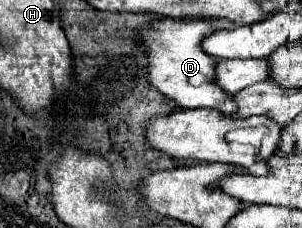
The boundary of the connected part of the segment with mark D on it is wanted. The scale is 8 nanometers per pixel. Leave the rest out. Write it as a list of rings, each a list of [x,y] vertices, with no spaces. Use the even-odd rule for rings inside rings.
[[[165,18],[147,34],[147,50],[151,50],[151,84],[163,94],[177,100],[183,108],[213,108],[225,116],[237,114],[237,104],[231,94],[215,82],[217,58],[209,56],[201,44],[217,28],[211,20],[173,20]]]

